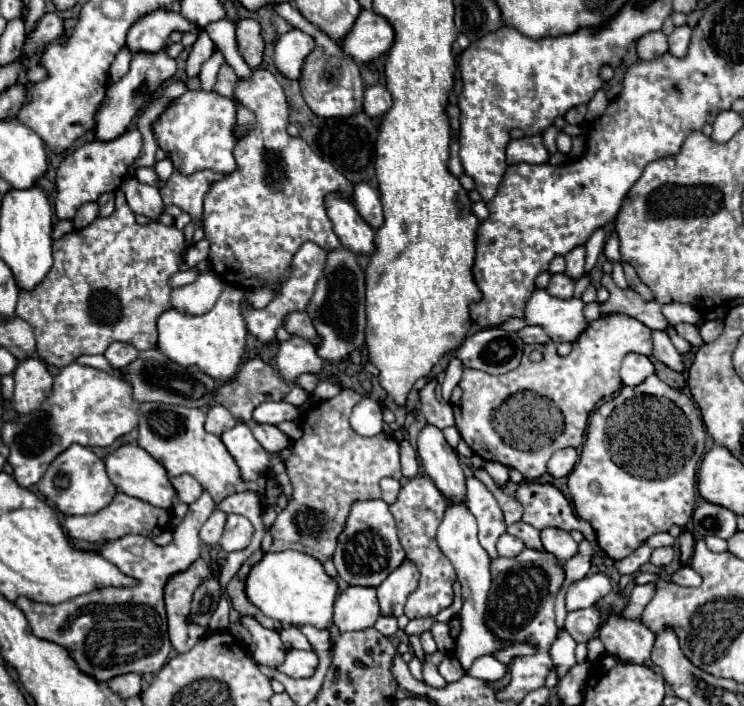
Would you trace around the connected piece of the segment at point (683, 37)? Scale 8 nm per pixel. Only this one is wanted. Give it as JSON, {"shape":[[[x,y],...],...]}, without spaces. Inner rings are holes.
{"shape":[[[680,26],[674,28],[674,32],[668,36],[668,54],[676,56],[676,58],[684,58],[690,46],[690,38],[692,38],[692,28],[690,26]]]}

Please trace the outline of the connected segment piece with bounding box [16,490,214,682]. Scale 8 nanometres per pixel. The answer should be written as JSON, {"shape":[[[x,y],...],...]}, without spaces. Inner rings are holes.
{"shape":[[[204,490],[202,496],[190,504],[186,518],[174,530],[174,540],[168,546],[156,546],[148,536],[134,534],[102,544],[100,554],[106,560],[114,562],[124,574],[140,580],[134,588],[102,588],[56,606],[18,598],[16,606],[24,612],[38,638],[64,646],[78,662],[80,670],[90,676],[94,674],[100,682],[108,682],[126,672],[154,674],[166,664],[172,650],[164,612],[164,584],[200,556],[198,530],[212,512],[214,500]]]}

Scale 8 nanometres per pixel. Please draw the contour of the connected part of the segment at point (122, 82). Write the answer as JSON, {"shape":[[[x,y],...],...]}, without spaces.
{"shape":[[[164,50],[156,52],[156,54],[146,54],[146,52],[138,52],[132,56],[130,62],[130,70],[126,76],[122,76],[118,82],[110,84],[106,90],[106,96],[94,116],[94,138],[98,142],[110,142],[114,138],[118,138],[120,134],[126,132],[128,124],[132,122],[132,118],[138,114],[138,110],[150,100],[150,96],[162,86],[162,82],[166,82],[168,78],[172,78],[176,72],[176,62],[174,58],[166,56]]]}

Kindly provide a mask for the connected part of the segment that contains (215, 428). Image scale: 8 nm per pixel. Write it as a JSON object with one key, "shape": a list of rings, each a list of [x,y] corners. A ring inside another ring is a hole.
{"shape":[[[220,404],[212,406],[206,414],[206,432],[212,432],[216,436],[220,436],[222,432],[230,430],[238,420]]]}

